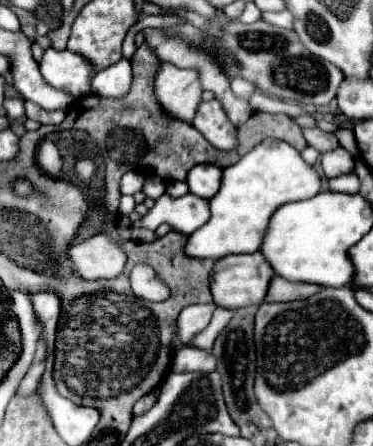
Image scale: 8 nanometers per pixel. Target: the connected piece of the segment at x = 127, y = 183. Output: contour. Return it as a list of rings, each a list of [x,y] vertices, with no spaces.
[[[126,172],[120,180],[120,194],[136,194],[144,186],[144,174],[140,172]]]

